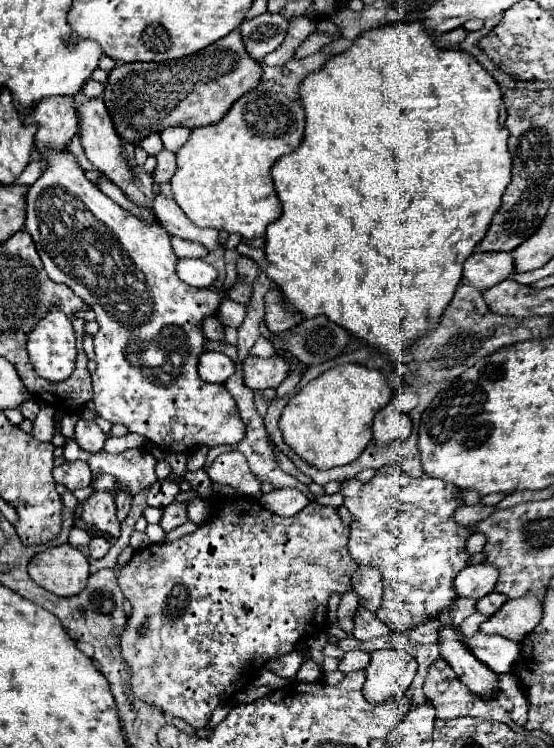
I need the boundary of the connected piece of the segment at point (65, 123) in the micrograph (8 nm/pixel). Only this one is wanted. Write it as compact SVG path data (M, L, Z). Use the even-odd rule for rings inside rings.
M44 98L30 114L38 126L38 150L66 150L68 142L78 132L78 116L72 98Z

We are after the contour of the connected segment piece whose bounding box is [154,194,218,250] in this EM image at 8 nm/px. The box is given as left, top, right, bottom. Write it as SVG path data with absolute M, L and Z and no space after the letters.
M162 194L154 196L154 214L158 222L168 230L168 234L200 242L206 248L216 248L218 246L218 230L214 228L198 228L174 202L174 198L166 198Z

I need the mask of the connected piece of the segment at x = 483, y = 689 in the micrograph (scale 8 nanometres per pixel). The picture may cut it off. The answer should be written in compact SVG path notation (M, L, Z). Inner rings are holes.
M442 626L440 630L440 654L454 668L458 678L466 684L466 688L480 698L494 698L498 694L498 674L494 674L488 666L478 662L474 654L466 650L466 646L458 640L456 626Z

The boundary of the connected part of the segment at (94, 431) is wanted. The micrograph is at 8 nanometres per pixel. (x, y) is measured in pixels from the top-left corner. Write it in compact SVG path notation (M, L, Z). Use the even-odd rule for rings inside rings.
M82 418L76 422L76 442L80 444L80 448L88 452L100 452L104 448L104 440L106 436L98 428L98 424Z

